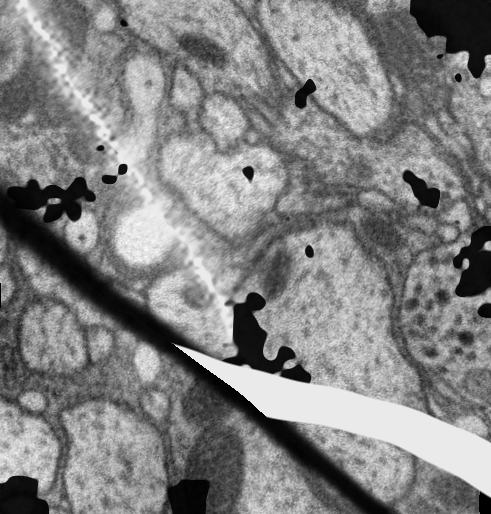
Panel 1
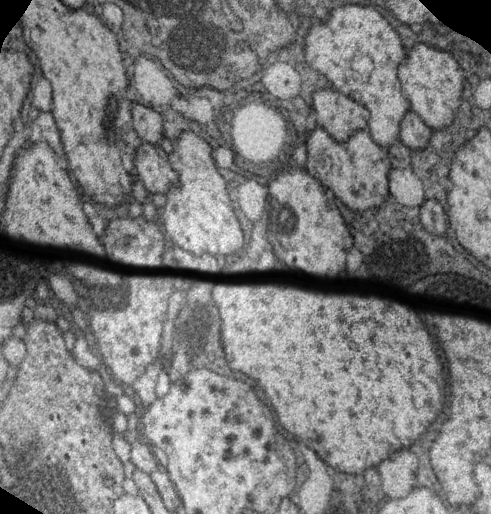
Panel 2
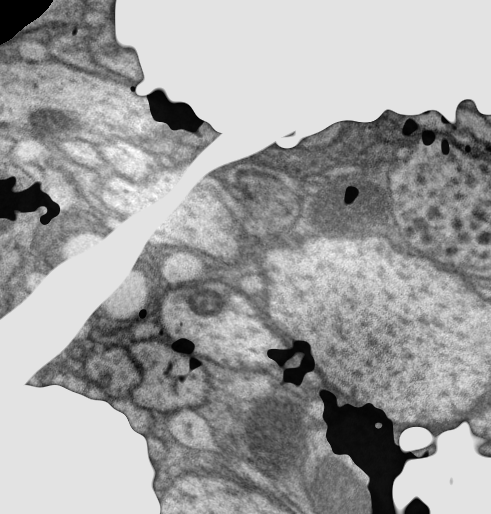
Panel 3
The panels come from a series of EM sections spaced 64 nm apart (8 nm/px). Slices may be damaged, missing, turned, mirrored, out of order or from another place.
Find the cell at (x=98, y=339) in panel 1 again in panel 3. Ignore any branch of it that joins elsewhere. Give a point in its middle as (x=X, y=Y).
(x=156, y=449)

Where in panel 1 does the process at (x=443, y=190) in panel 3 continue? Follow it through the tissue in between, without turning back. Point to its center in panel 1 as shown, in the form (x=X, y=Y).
(x=472, y=336)

